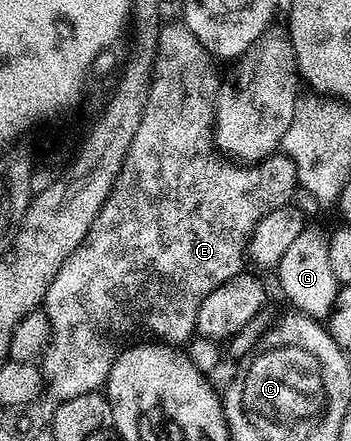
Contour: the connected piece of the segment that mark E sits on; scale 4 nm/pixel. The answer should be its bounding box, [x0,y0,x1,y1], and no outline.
[39,22,298,402]

